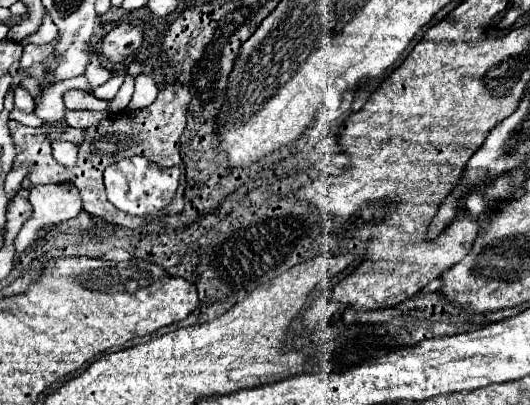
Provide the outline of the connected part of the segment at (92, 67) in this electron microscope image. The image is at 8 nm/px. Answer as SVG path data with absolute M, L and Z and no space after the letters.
M91 52L90 60L91 62L87 65L85 70L85 77L91 84L90 89L94 90L108 81L111 78L112 73L101 66L98 55L95 52Z

